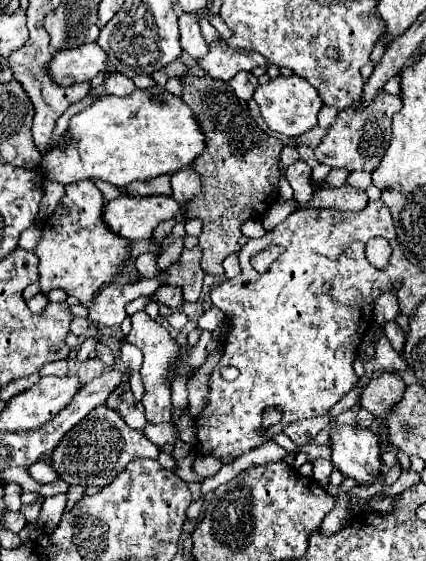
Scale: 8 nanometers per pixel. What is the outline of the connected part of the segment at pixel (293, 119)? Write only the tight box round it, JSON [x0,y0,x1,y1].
[254,76,322,136]

